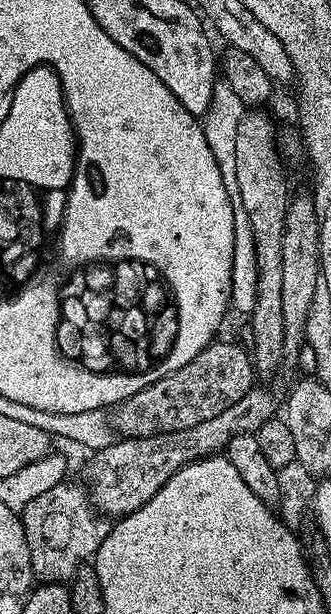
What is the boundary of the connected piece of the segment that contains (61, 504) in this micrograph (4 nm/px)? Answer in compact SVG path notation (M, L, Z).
M63 480L48 492L40 492L36 500L28 500L20 510L32 572L42 584L69 583L80 567L93 559L112 525L109 517L100 516L94 509L89 493L81 485L69 486L68 482Z

